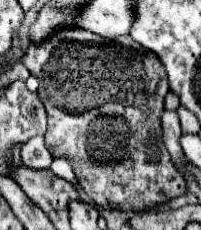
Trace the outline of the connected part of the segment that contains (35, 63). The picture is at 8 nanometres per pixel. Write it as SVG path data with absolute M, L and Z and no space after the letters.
M63 29L43 45L29 45L21 63L39 79L37 95L47 111L45 143L49 153L71 161L83 191L97 205L141 213L185 195L185 179L161 141L161 113L169 83L161 61L151 51L139 47L131 37L103 41L85 29Z

